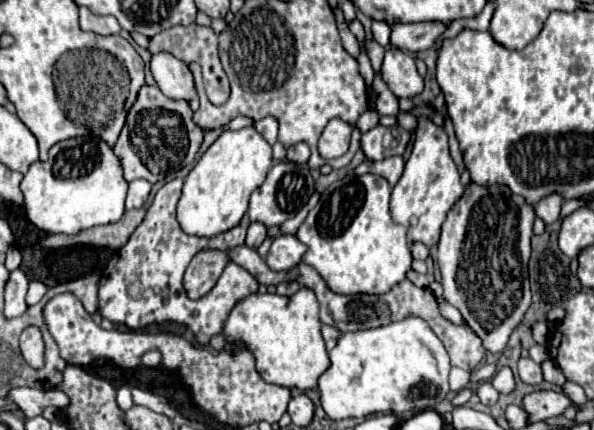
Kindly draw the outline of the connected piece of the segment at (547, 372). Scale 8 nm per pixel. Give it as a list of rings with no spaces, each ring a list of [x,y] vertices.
[[[549,359],[549,361],[545,361],[543,365],[543,375],[545,375],[545,379],[547,381],[551,381],[551,383],[555,383],[555,385],[563,385],[567,379],[563,377],[563,371]]]

